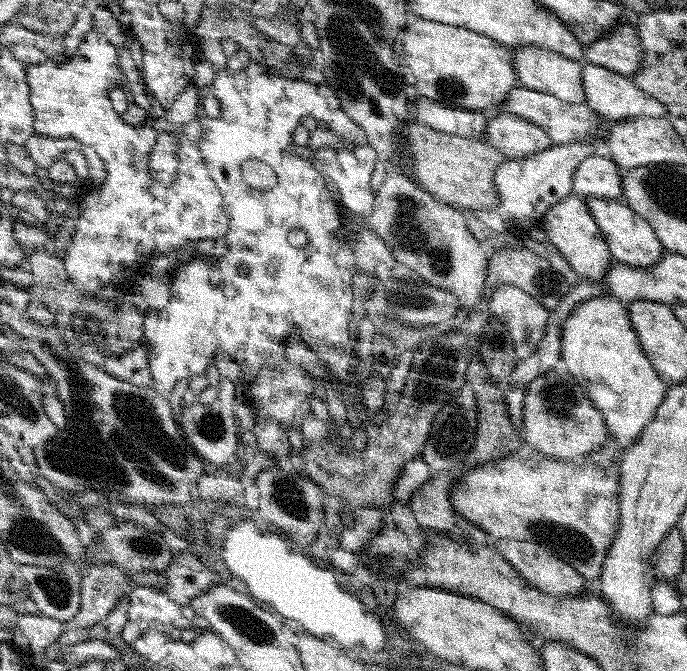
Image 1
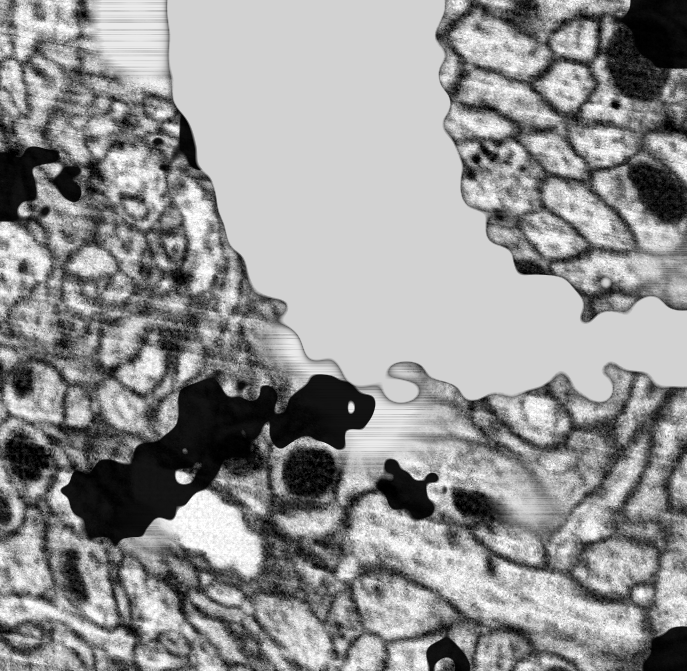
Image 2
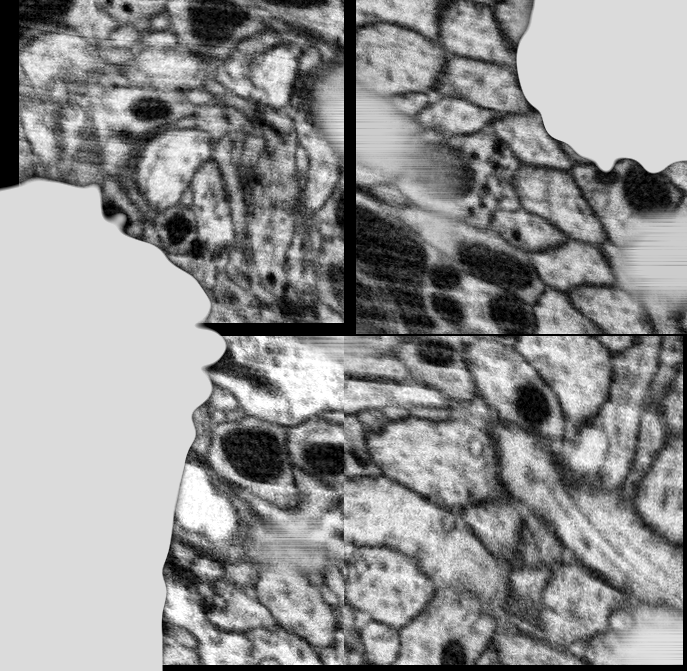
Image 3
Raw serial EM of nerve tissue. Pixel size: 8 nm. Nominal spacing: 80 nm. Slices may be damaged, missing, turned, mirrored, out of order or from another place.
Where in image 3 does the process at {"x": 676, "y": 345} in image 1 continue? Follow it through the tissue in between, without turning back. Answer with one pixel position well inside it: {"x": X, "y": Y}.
{"x": 623, "y": 318}

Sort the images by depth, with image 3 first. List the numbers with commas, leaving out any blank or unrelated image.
3, 2, 1

